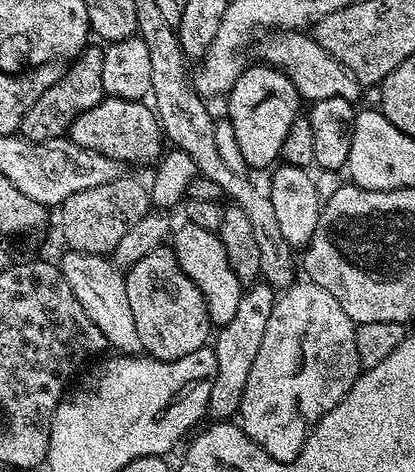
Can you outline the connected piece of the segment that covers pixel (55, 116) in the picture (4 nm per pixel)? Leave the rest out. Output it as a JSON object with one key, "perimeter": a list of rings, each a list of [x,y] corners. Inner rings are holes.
{"perimeter":[[[101,47],[83,48],[69,67],[63,71],[61,78],[52,82],[52,86],[48,86],[48,90],[44,90],[40,94],[40,98],[36,98],[36,102],[32,102],[32,106],[24,114],[20,132],[25,139],[44,142],[65,137],[75,118],[84,110],[92,110],[92,106],[96,106],[106,96],[104,51]],[[70,66],[71,68],[69,68]]]}

